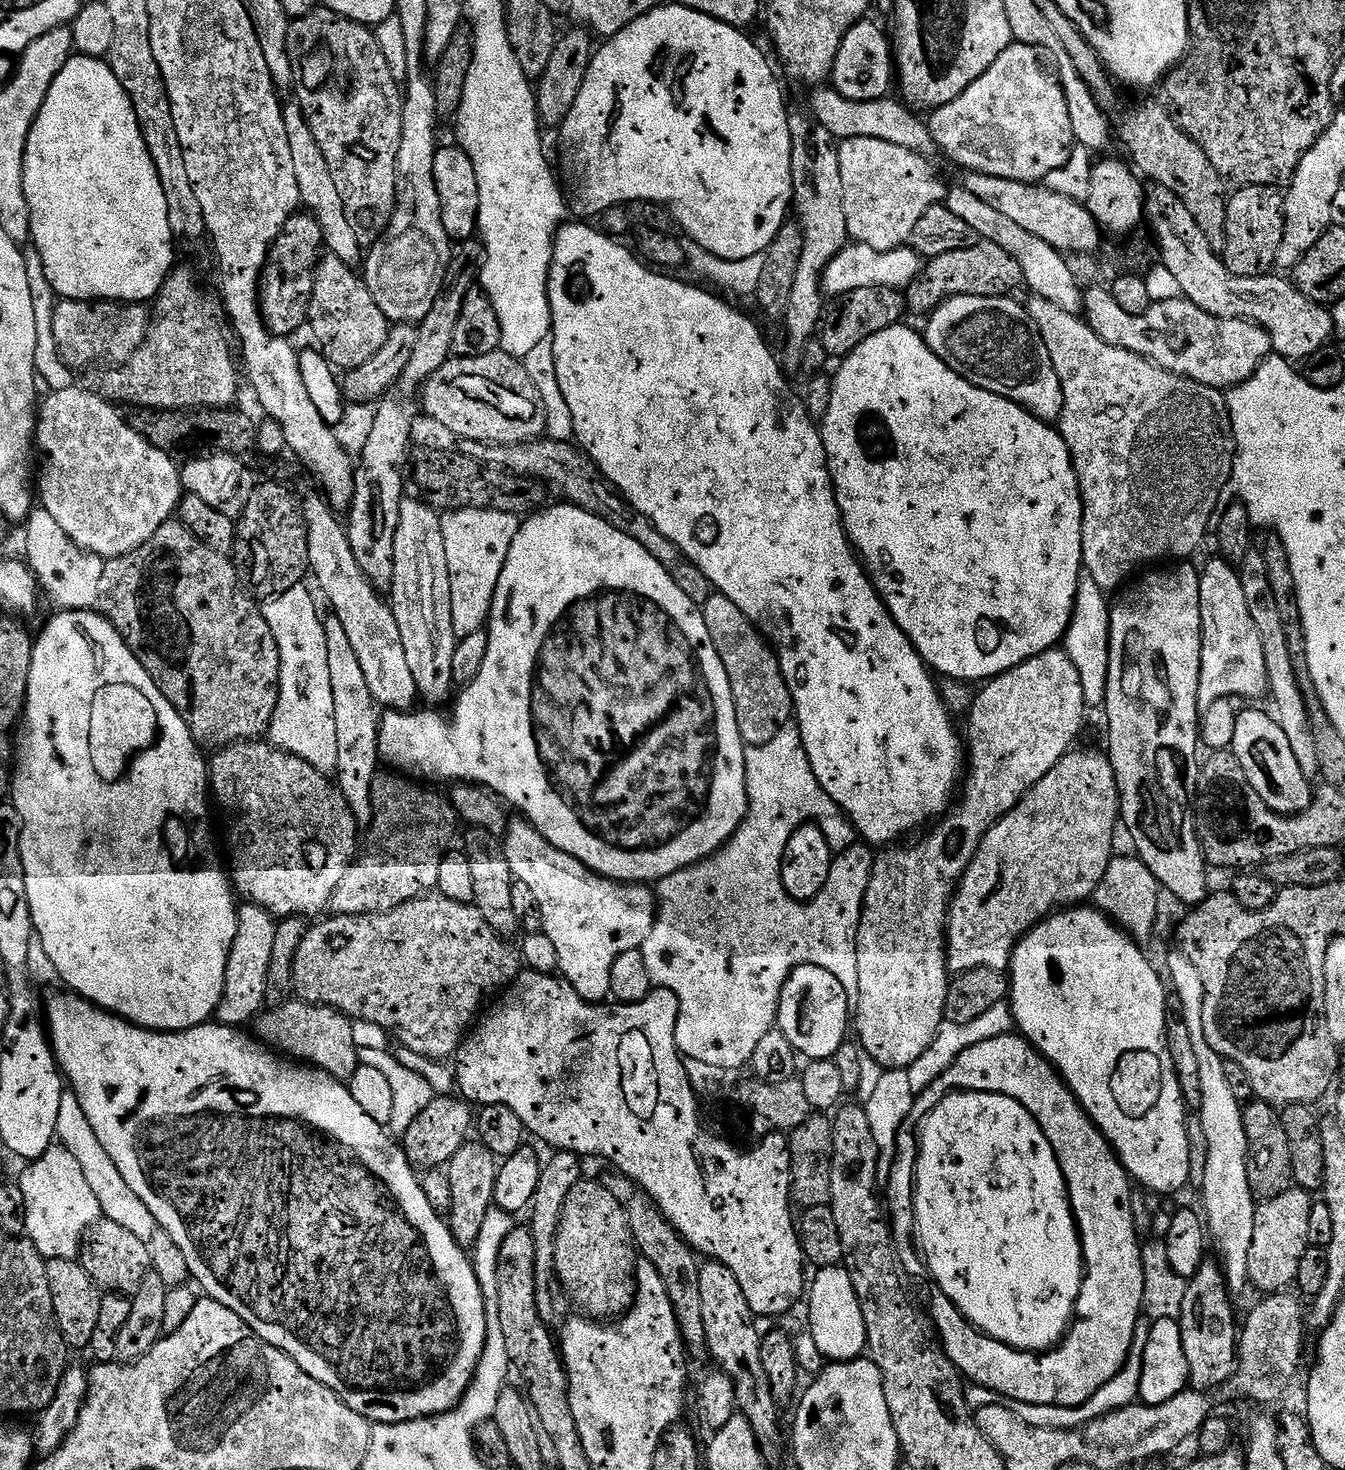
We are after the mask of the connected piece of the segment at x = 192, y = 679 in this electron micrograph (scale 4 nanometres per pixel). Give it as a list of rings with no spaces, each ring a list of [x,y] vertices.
[[[179,519],[166,521],[144,545],[130,554],[104,560],[98,598],[99,611],[139,655],[164,697],[180,711],[201,749],[219,750],[230,744],[255,740],[271,729],[280,697],[281,666],[280,648],[274,634],[261,605],[242,587],[235,563],[210,550],[203,540],[194,538]]]

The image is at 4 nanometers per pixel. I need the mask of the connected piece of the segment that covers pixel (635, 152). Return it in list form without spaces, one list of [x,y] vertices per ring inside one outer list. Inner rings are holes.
[[[672,2],[665,6],[658,6],[654,10],[650,10],[646,14],[642,14],[634,22],[630,22],[622,30],[618,30],[618,34],[607,37],[603,41],[604,44],[595,49],[592,53],[592,60],[589,62],[589,69],[586,70],[585,81],[582,82],[582,88],[578,91],[578,98],[574,101],[574,106],[566,118],[558,128],[560,133],[560,168],[562,173],[562,184],[566,189],[567,199],[570,201],[570,212],[576,218],[588,218],[584,216],[599,217],[600,214],[610,207],[633,206],[639,205],[641,202],[646,204],[659,204],[668,209],[672,214],[673,220],[676,221],[679,231],[687,237],[687,239],[694,241],[698,246],[702,246],[702,250],[706,250],[711,256],[717,256],[723,260],[741,260],[742,258],[750,258],[754,254],[764,252],[770,246],[770,242],[774,242],[774,238],[778,234],[778,230],[782,230],[782,226],[789,219],[790,205],[792,202],[792,175],[790,174],[790,158],[792,157],[792,139],[790,138],[790,126],[788,125],[788,114],[790,111],[789,105],[784,105],[784,92],[780,89],[780,84],[776,81],[776,76],[772,73],[772,68],[768,65],[766,57],[760,53],[760,48],[754,41],[748,37],[747,31],[735,28],[729,24],[724,24],[720,20],[710,18],[706,14],[702,14],[698,10],[690,10],[686,6],[682,6],[678,2]]]

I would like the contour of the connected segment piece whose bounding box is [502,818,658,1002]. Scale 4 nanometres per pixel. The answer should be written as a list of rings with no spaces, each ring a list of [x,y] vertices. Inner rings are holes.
[[[523,818],[507,825],[502,843],[504,853],[510,862],[510,870],[517,881],[520,880],[532,891],[536,904],[540,907],[540,920],[544,923],[542,932],[554,942],[557,951],[557,969],[559,975],[578,990],[583,1000],[604,1002],[610,996],[610,970],[618,954],[626,950],[640,948],[647,938],[654,922],[658,901],[651,887],[642,884],[630,884],[618,880],[608,880],[597,872],[591,872],[582,862],[570,854],[558,850],[529,821]]]

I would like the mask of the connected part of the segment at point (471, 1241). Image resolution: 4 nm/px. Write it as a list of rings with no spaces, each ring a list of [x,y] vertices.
[[[466,1142],[460,1147],[458,1154],[448,1160],[446,1171],[450,1178],[450,1210],[446,1223],[461,1248],[468,1250],[475,1245],[482,1230],[482,1222],[486,1222],[486,1214],[494,1206],[498,1157],[486,1150],[482,1143]]]

